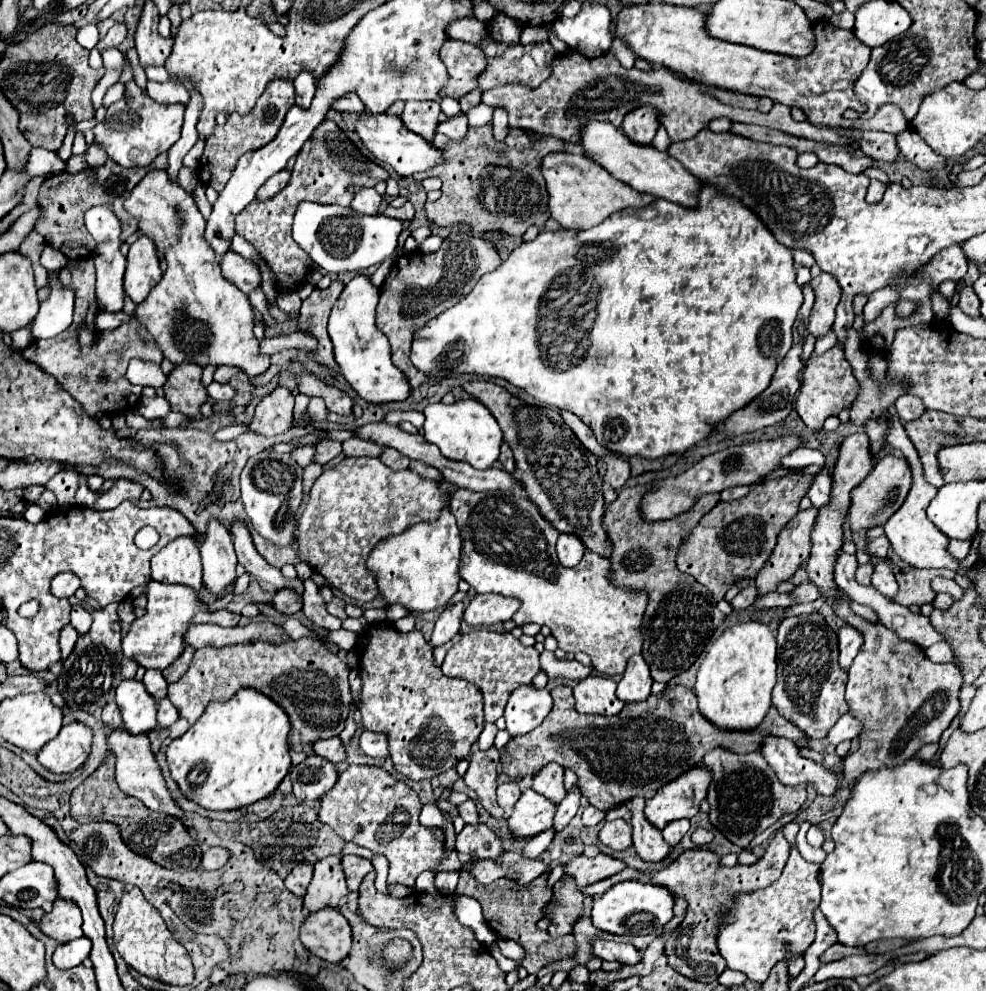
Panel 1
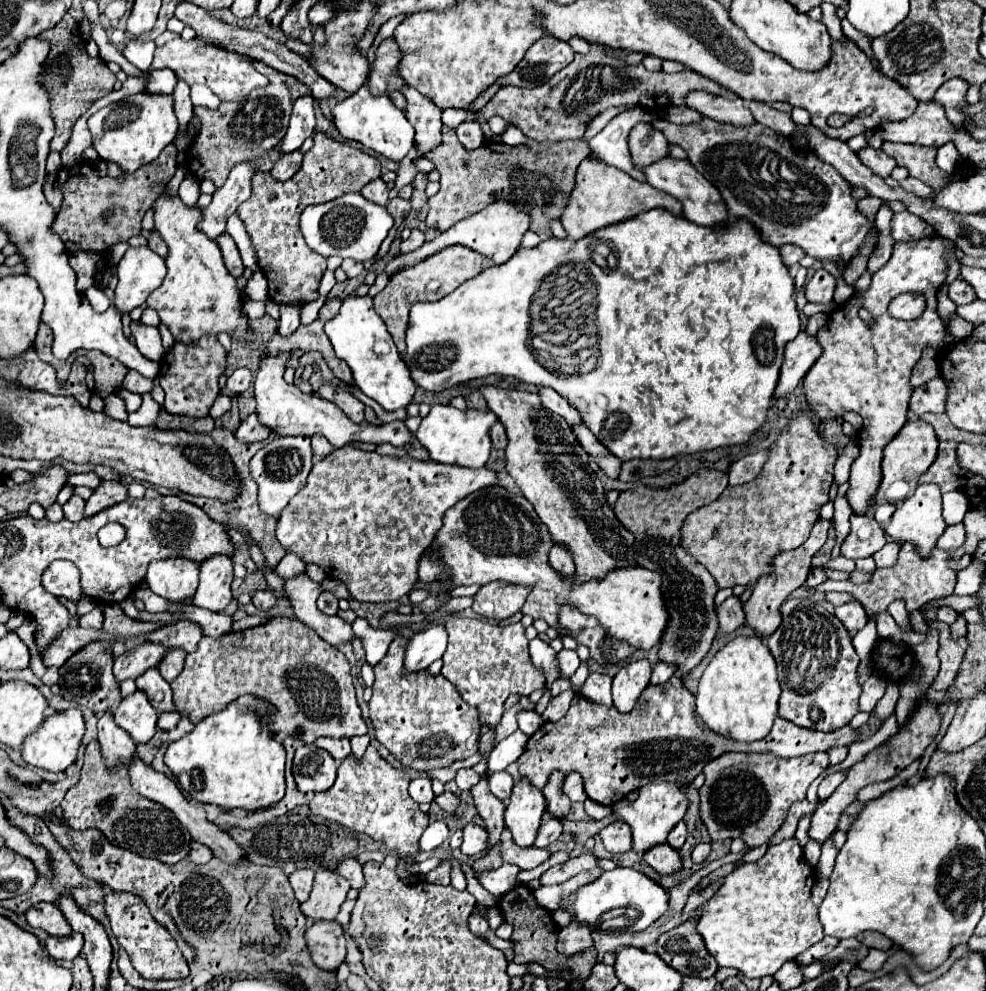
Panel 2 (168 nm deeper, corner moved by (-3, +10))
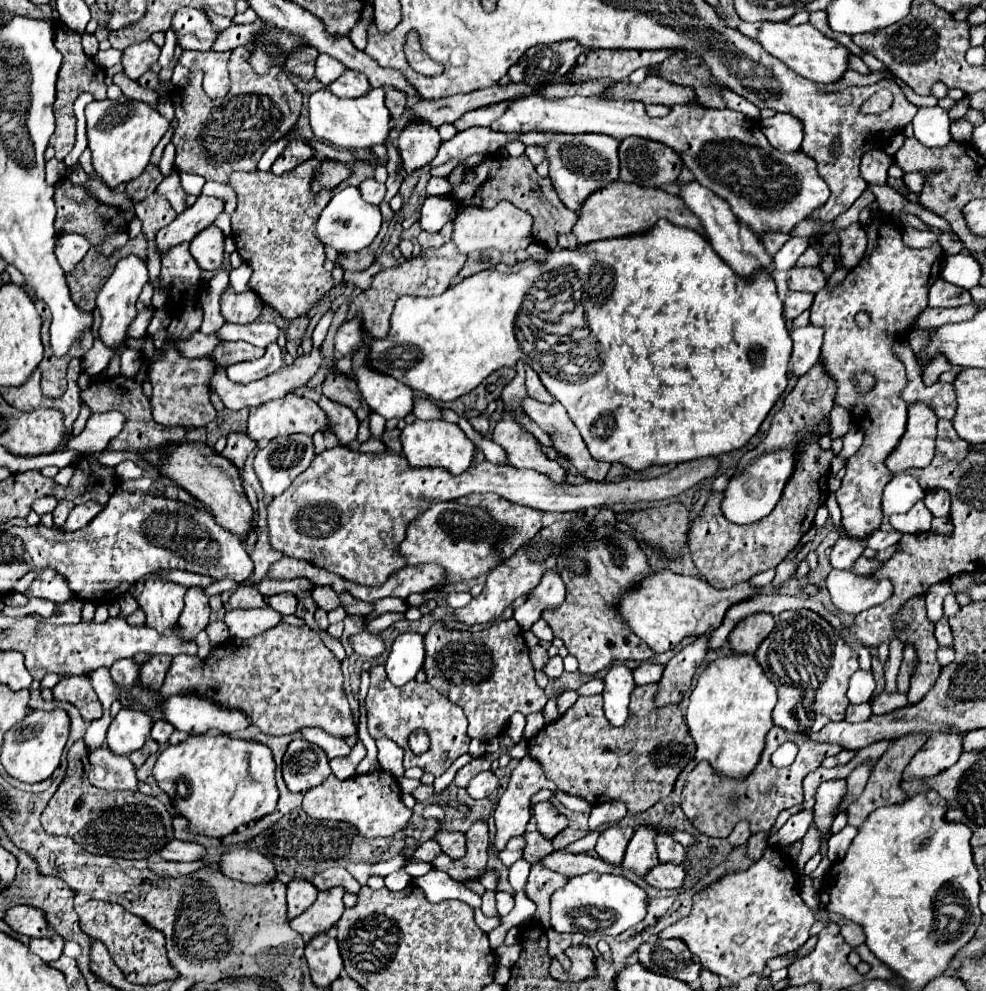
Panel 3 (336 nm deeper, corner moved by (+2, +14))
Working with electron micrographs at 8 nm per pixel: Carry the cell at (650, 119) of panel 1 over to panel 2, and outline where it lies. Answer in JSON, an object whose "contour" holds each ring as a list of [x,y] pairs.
{"contour":[[[638,123],[630,131],[628,147],[632,163],[640,171],[668,157],[668,139],[662,133],[658,133],[650,123]]]}

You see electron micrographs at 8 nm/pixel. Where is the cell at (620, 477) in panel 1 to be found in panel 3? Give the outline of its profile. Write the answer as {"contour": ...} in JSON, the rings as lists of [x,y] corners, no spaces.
{"contour":[[[525,397],[523,409],[551,437],[553,447],[573,461],[575,469],[581,475],[585,475],[587,479],[593,479],[593,481],[605,479],[611,465],[595,461],[589,455],[589,451],[585,449],[583,437],[579,435],[571,417],[567,417],[569,413],[565,413],[565,407],[561,403],[555,401],[553,405],[545,405],[545,403],[533,401],[531,397]]]}

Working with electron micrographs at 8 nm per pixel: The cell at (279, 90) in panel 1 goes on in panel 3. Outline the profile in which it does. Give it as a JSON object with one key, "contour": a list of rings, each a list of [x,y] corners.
{"contour":[[[235,47],[231,51],[229,73],[231,89],[223,99],[213,101],[205,95],[201,71],[191,73],[187,89],[175,89],[173,93],[175,117],[179,119],[179,127],[171,139],[177,149],[175,167],[217,183],[227,183],[235,171],[257,171],[265,149],[293,129],[303,105],[301,91],[279,65],[273,65],[265,75],[253,73],[245,47]]]}

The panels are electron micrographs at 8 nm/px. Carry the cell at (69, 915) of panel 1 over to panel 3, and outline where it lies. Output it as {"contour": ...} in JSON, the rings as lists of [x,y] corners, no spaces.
{"contour":[[[19,905],[5,911],[5,921],[13,931],[29,935],[29,937],[45,937],[49,933],[49,925],[45,923],[45,913],[31,905]]]}

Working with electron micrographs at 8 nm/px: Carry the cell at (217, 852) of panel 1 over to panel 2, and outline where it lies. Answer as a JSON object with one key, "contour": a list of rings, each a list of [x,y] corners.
{"contour":[[[192,841],[192,843],[190,843],[188,861],[196,863],[196,865],[204,865],[204,863],[208,863],[210,859],[212,859],[212,853],[210,853],[210,849],[208,849],[206,845],[202,845],[202,843],[196,843],[196,841]]]}

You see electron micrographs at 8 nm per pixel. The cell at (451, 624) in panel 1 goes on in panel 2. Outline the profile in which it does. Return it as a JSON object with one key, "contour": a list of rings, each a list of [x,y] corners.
{"contour":[[[444,625],[428,627],[414,633],[406,645],[404,653],[404,669],[410,673],[418,673],[428,669],[436,659],[440,659],[446,651],[446,629]]]}

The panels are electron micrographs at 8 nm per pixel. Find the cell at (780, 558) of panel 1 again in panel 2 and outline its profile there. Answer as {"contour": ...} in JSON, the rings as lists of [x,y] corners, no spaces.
{"contour":[[[820,519],[816,523],[816,527],[812,529],[808,541],[794,549],[794,551],[786,551],[786,553],[780,553],[776,559],[774,559],[774,573],[770,577],[762,577],[758,579],[754,591],[752,591],[752,597],[750,601],[744,605],[744,613],[746,613],[746,623],[754,629],[754,633],[758,637],[770,637],[774,633],[774,629],[778,629],[782,617],[780,617],[780,605],[786,601],[786,597],[796,591],[798,587],[802,587],[806,583],[806,577],[810,573],[810,561],[812,557],[822,549],[822,545],[826,543],[826,537],[828,537],[828,529],[830,529],[830,523]]]}

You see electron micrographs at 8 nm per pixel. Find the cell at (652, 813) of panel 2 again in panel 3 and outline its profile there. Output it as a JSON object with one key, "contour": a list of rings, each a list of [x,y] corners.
{"contour":[[[639,825],[627,845],[627,853],[623,857],[623,865],[633,869],[639,875],[645,875],[651,867],[655,867],[657,851],[655,851],[655,837],[659,831],[653,825]]]}

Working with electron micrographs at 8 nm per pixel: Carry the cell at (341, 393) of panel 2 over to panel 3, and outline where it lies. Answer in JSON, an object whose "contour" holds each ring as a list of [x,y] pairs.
{"contour":[[[321,395],[321,399],[319,399],[319,407],[327,413],[331,431],[337,435],[339,443],[349,445],[357,437],[357,425],[359,425],[359,421],[351,413],[351,409],[347,405],[329,401],[329,397],[325,397],[325,395]]]}

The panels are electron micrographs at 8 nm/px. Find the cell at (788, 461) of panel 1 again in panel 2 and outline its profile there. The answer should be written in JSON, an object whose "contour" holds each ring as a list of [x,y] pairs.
{"contour":[[[758,451],[752,455],[744,455],[742,459],[738,459],[736,463],[732,463],[728,477],[730,477],[730,485],[740,485],[746,481],[752,481],[760,469],[762,469],[762,461],[766,461],[766,451]]]}

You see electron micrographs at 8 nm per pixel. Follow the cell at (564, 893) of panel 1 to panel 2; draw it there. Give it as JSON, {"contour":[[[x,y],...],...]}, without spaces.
{"contour":[[[570,921],[566,929],[558,931],[558,945],[556,945],[558,953],[572,957],[590,947],[592,947],[592,935],[590,929],[586,929],[586,925],[578,925],[576,921]]]}

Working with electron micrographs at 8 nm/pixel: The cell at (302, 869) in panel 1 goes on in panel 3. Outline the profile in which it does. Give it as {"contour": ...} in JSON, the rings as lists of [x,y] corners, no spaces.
{"contour":[[[297,877],[287,883],[287,905],[289,905],[289,919],[301,915],[317,897],[317,889],[309,885],[309,879]]]}

